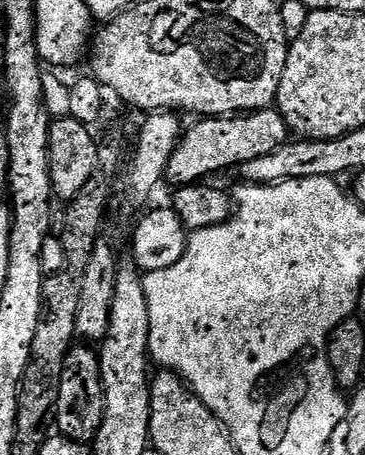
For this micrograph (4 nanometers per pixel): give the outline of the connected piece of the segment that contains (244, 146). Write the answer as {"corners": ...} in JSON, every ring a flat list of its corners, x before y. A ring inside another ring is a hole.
{"corners":[[275,107,257,109,254,113,239,113,228,117,206,117,184,130,165,169,165,181,173,187,196,185,212,173,233,169,236,165,247,167,263,155,271,155,290,140,291,130,283,115]]}

